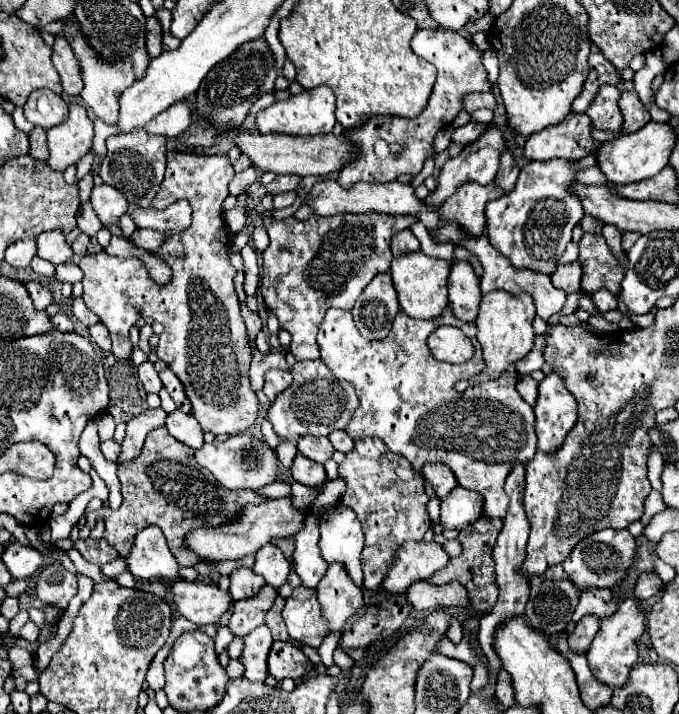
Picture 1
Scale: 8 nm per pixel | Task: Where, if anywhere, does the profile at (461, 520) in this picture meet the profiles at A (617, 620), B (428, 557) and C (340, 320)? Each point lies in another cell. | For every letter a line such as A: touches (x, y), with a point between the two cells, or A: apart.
A: apart
B: apart
C: touches (476, 492)

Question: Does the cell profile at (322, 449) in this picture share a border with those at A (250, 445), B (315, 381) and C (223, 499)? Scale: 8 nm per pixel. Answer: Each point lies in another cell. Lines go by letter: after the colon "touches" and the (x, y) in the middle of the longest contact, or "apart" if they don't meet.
A: apart
B: touches (311, 435)
C: apart

